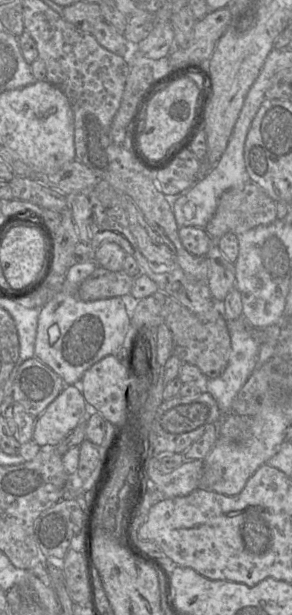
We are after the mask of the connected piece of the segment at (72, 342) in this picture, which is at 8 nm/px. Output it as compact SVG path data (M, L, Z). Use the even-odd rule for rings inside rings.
M96 262L72 264L67 270L64 282L57 292L44 306L40 308L37 335L35 340L35 357L56 372L66 385L73 385L81 380L84 372L92 365L108 355L115 355L131 335L130 305L127 296L112 297L95 301L83 301L79 297L82 282L97 268ZM52 325L58 325L60 335L54 345L49 343L48 330Z

